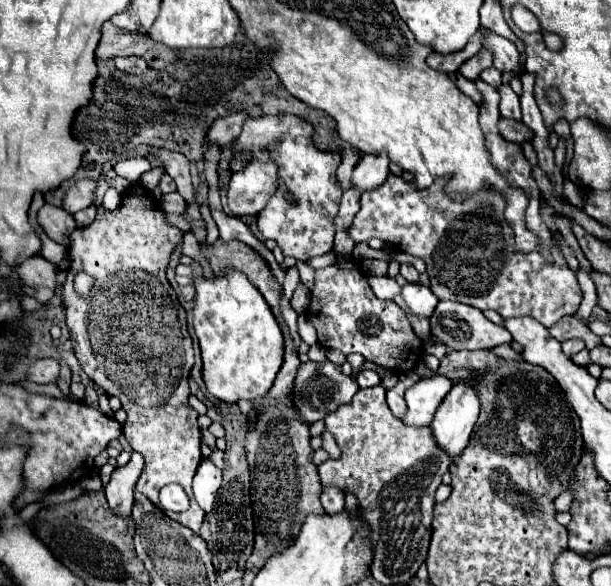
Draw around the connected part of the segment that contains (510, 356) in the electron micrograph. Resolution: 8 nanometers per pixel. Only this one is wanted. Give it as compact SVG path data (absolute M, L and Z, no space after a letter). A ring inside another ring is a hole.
M510 344L497 346L496 348L492 349L492 352L506 360L523 360L522 355L520 353L515 352L510 346Z

